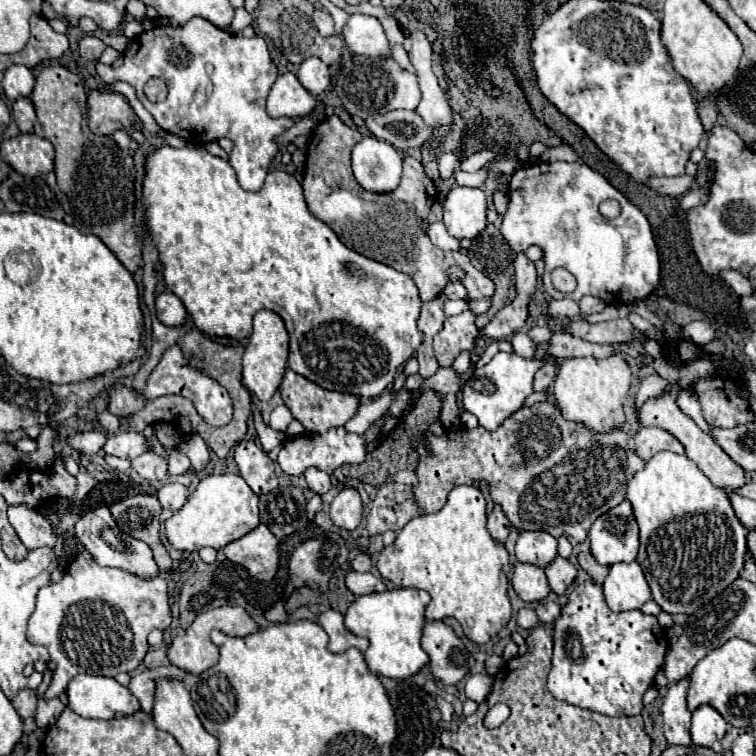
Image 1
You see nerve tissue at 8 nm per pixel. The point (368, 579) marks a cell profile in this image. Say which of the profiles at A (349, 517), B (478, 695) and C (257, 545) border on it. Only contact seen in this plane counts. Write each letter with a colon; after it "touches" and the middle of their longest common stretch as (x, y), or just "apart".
A: apart
B: apart
C: apart

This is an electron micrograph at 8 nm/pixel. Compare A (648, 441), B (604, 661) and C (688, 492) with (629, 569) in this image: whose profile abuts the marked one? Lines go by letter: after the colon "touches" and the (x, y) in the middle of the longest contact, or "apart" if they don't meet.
A: apart
B: touches (610, 607)
C: touches (645, 578)

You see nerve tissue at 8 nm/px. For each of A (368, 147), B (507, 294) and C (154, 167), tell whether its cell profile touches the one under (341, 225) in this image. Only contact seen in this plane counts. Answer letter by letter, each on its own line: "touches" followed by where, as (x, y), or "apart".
A: touches (358, 182)
B: touches (483, 273)
C: touches (354, 249)

